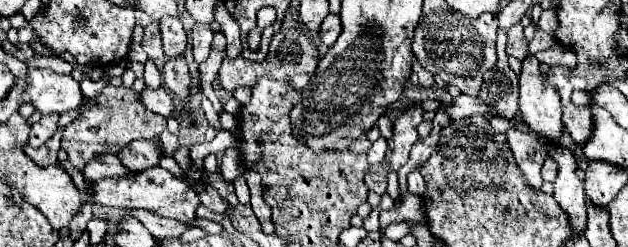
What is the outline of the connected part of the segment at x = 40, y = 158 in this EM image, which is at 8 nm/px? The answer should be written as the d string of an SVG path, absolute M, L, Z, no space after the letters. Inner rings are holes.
M59 128L53 138L49 142L45 142L41 148L31 148L29 144L25 146L25 154L29 154L31 160L35 160L35 164L39 166L51 166L51 164L57 164L57 152L59 152L59 142L61 142L61 136L63 136L63 128Z

